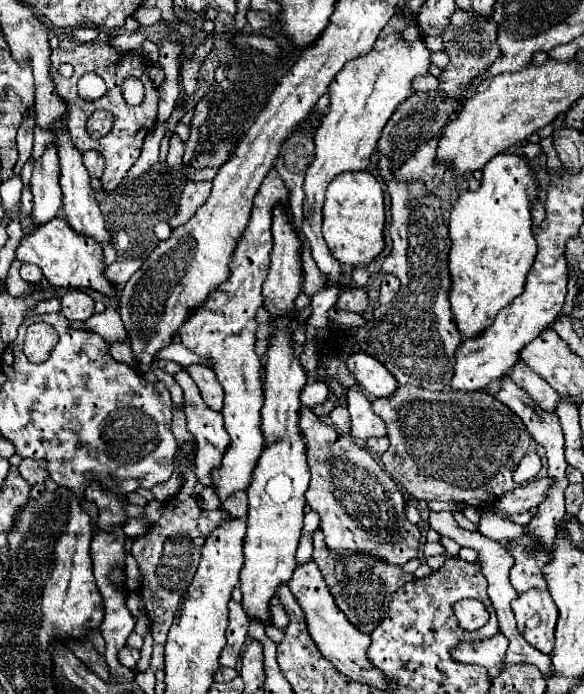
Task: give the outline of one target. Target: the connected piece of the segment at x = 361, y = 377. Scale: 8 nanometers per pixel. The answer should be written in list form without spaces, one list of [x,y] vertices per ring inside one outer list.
[[[359,352],[349,356],[347,366],[351,374],[357,378],[357,382],[375,398],[389,396],[399,388],[399,384],[395,382],[395,376],[391,376],[387,368],[381,362],[375,362],[375,358],[371,358],[369,354]]]

